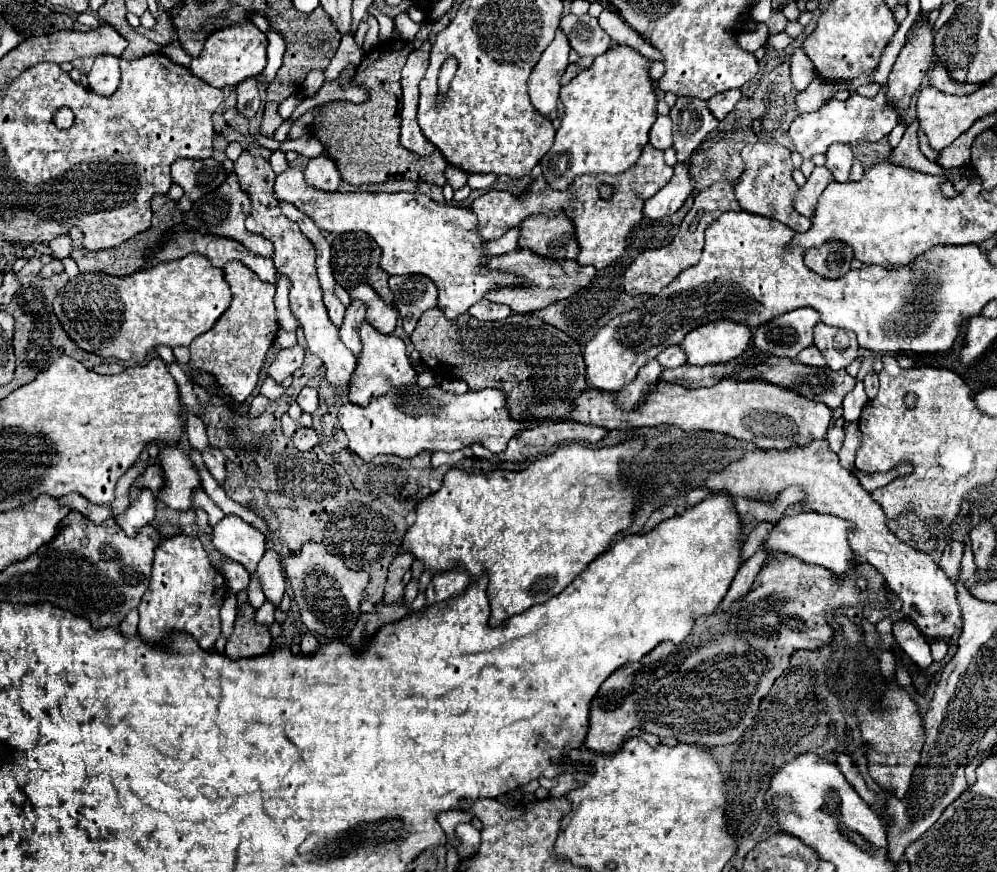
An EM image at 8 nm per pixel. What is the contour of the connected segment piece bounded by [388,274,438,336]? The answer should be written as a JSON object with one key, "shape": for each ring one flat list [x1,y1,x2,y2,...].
{"shape":[[420,274,392,276,388,284,394,294,394,306,402,316,404,332,406,336,412,336,422,312,436,306,438,290,430,278]]}

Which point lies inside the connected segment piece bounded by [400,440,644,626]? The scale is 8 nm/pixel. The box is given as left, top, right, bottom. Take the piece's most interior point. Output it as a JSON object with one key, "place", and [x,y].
{"place":[531,532]}

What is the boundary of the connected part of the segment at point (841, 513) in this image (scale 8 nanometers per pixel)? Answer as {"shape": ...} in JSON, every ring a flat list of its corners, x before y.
{"shape":[[814,440,810,446,806,448,792,448,792,450,752,450,746,452,742,458,738,458,734,464,726,466,724,470,714,470,706,476,702,488,710,490,710,492,728,492,732,496,744,496,750,500,758,500,758,498,770,498,774,494,784,492,788,486,796,486,800,490,806,492,804,500,798,502,798,506,802,506,804,510,814,510,820,514,834,514,838,518,844,518,848,522,854,524,854,530,848,532,848,542,852,552,856,554,858,560,864,560,868,564,872,564,884,578,888,588,898,594,898,598,902,600,902,612,904,616,920,628,920,632,930,638,930,640,948,640,952,638,956,632,960,632,962,628,962,608,958,604,958,592,956,586,948,580,948,576,940,570,938,564,934,564,934,560,920,550,914,550,910,546,906,546,902,540,898,540,890,530,886,530,886,514,880,508,878,502,872,500,872,496,862,488,862,484,858,482,858,478,844,470,838,462,838,456,830,450,826,440]]}

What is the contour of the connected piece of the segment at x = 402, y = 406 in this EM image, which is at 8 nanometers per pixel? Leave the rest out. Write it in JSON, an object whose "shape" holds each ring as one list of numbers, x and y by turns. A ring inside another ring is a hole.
{"shape":[[412,384,410,388,402,388,402,390,392,390,386,396,380,396,378,400,372,400,366,408,358,406,358,404,344,404,338,412,340,418,340,426,346,432,348,440,350,440,350,450,356,452,362,460,372,460,378,454,396,454,400,458,412,458,416,454,420,454,422,450,444,450,444,452,454,452,454,450,462,450,470,444,482,444,488,450,500,454,506,450,506,444,512,436,516,436,520,430,528,428,526,420,514,420,506,408,504,408,506,400,504,394,500,390,480,390,480,392,464,392,460,396,456,394,446,394,440,386,432,386,432,388,418,388,416,384]]}

